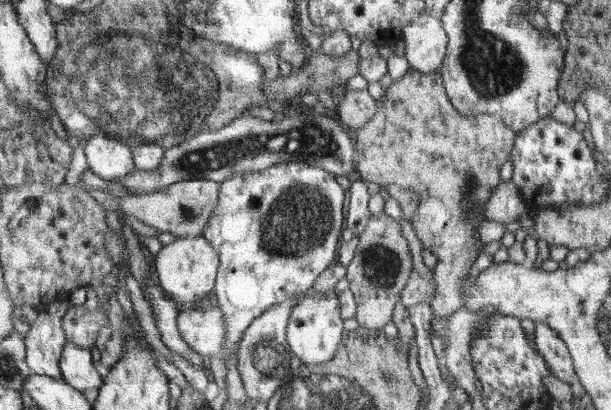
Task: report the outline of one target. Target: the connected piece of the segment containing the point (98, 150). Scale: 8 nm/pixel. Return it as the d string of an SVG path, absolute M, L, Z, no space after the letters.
M109 136L88 139L83 155L88 169L102 180L120 182L136 169L130 145Z

